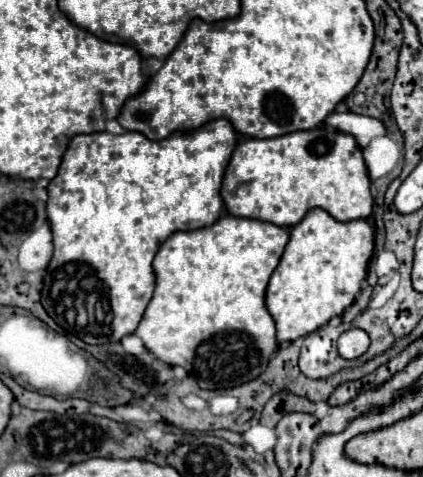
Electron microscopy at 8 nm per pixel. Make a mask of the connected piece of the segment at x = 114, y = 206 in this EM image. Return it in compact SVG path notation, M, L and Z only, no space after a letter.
M218 118L212 120L204 126L200 126L200 130L192 130L192 132L176 132L164 140L152 142L146 136L142 136L140 132L126 132L122 136L114 136L110 132L94 132L94 134L78 134L76 138L72 138L72 142L68 144L68 150L64 154L60 172L54 180L50 180L48 186L48 222L50 222L50 230L54 236L54 256L48 264L46 270L46 278L44 278L44 290L42 290L42 306L44 310L50 314L50 318L64 328L68 334L78 336L82 342L86 344L106 344L106 342L118 342L128 334L134 334L134 330L138 328L144 310L154 294L156 288L156 274L152 270L152 260L160 248L160 244L174 232L178 230L198 230L198 228L206 228L218 222L218 218L224 214L224 202L220 196L220 186L222 186L222 176L224 170L230 162L232 150L236 148L236 130L232 128L232 124L226 118Z

